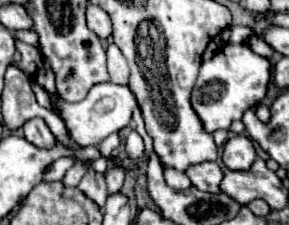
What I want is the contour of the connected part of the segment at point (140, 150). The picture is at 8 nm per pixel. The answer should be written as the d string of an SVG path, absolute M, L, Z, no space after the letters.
M132 130L126 138L126 156L136 164L144 158L144 142L136 130Z

